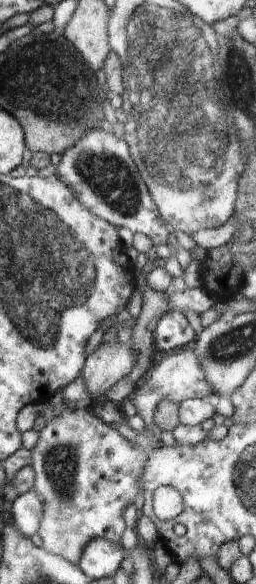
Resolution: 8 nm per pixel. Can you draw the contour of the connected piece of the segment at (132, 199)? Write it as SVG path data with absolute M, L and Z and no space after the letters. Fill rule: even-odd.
M99 128L84 134L73 147L62 153L56 174L94 216L116 228L127 227L133 233L143 233L155 246L165 245L169 239L165 221L149 193L147 183L139 175L134 160L125 140Z

